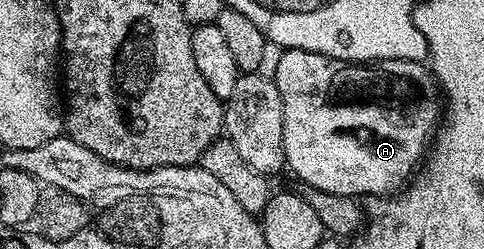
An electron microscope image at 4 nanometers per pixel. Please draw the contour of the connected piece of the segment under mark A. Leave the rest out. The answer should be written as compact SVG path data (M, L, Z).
M290 48L284 51L278 62L278 70L274 77L278 86L278 94L282 94L282 142L284 143L284 159L287 167L297 176L300 184L309 184L318 190L330 190L330 194L371 198L373 196L390 196L405 187L411 181L414 170L421 167L430 145L442 123L442 93L431 67L418 60L378 60L372 62L353 62L351 60L335 60L322 54L307 52L301 48Z

